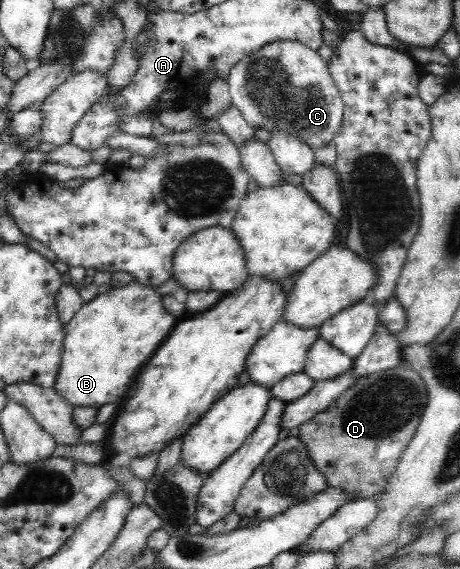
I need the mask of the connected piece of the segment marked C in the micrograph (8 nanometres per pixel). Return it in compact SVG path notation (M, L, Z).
M299 41L267 43L231 67L227 83L232 103L255 130L291 133L315 152L334 141L344 117L344 102L327 63Z

